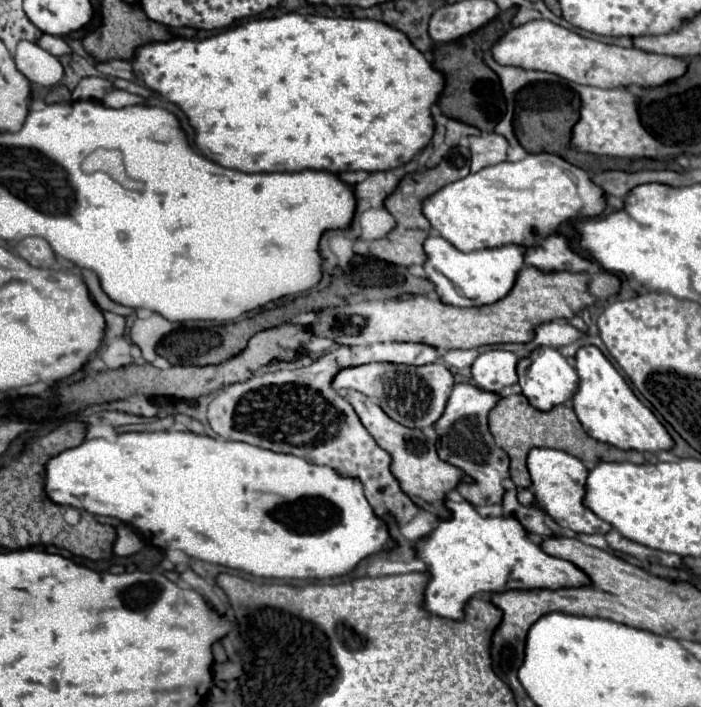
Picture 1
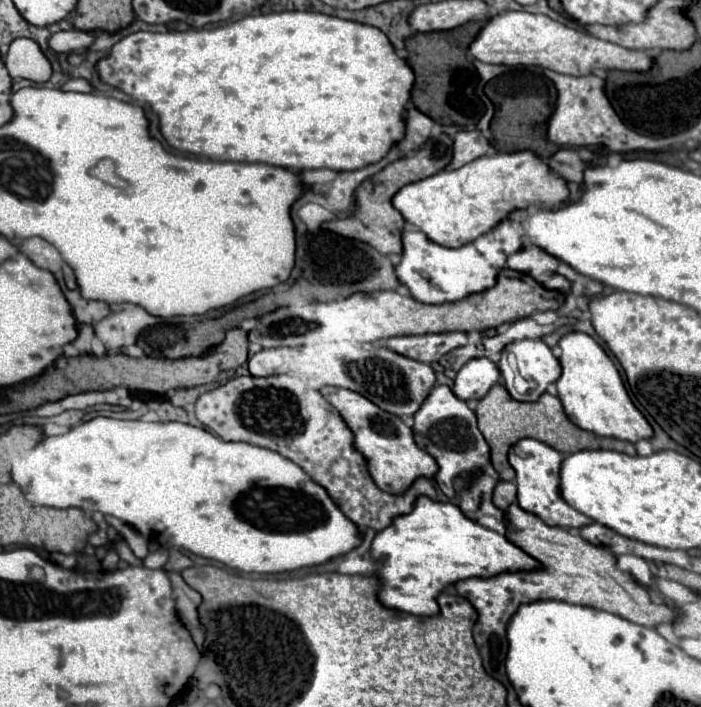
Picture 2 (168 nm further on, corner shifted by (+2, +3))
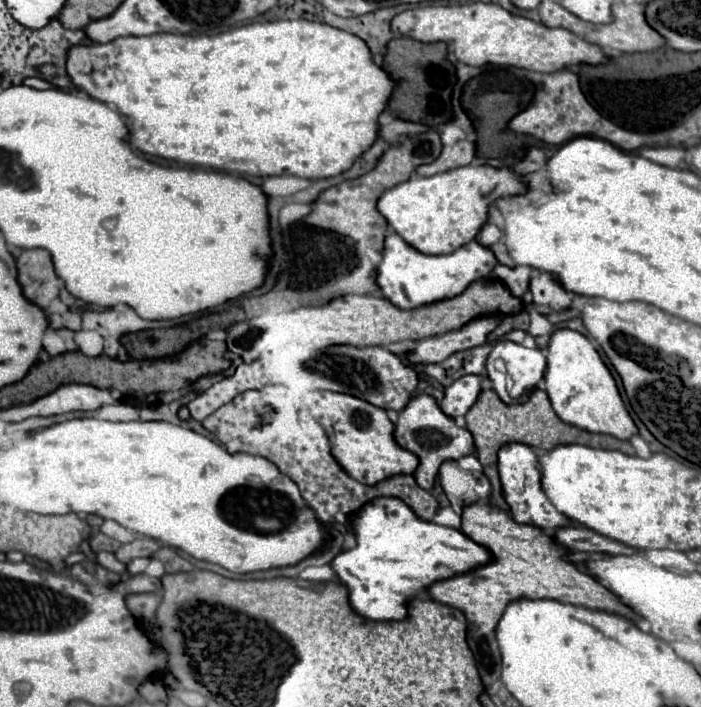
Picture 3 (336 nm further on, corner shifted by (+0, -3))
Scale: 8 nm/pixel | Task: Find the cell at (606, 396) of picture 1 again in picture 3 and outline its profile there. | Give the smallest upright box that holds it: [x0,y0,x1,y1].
[546,328,638,440]

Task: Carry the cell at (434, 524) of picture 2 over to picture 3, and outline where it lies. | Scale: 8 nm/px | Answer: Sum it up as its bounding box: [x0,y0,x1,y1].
[330,496,494,620]

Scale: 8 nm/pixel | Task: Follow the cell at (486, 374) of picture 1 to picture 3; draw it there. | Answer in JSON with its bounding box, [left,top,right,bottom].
[440,374,488,418]

